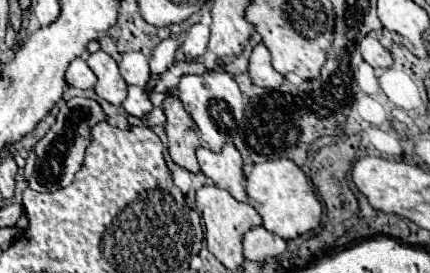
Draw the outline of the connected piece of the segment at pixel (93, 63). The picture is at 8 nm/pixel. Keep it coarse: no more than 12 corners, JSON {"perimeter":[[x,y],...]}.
{"perimeter":[[103,51],[85,61],[97,75],[97,95],[119,107],[127,83]]}

